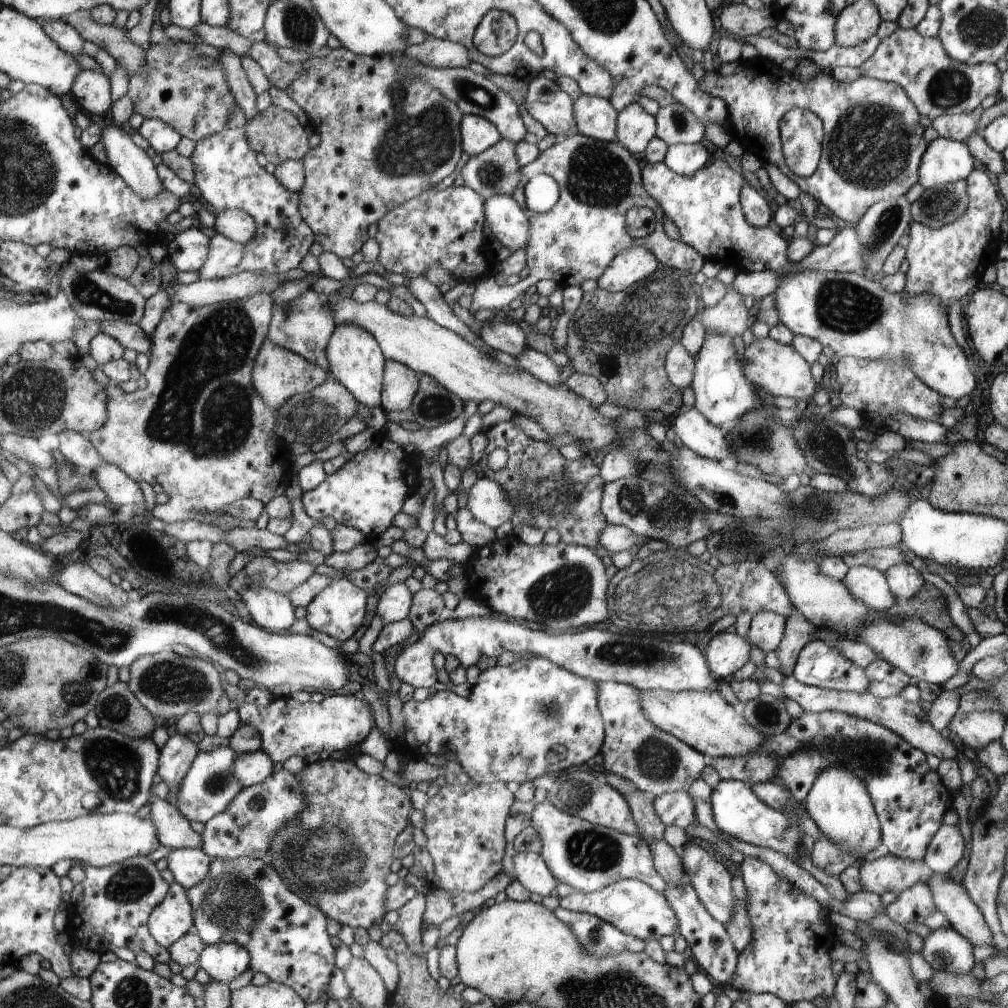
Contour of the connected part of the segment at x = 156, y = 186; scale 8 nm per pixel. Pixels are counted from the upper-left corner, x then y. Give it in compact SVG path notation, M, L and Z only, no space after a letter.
M102 124L101 141L104 144L108 164L120 174L140 196L156 198L165 188L157 174L157 167L146 150L139 148L127 126Z

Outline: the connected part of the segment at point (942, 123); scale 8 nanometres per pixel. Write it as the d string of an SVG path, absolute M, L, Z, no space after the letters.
M978 106L976 110L968 113L956 115L938 116L932 122L932 128L936 130L939 137L966 142L972 134L978 134L978 120L982 116L982 108Z

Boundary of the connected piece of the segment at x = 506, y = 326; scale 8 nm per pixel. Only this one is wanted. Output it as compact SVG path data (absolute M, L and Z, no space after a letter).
M492 320L477 327L482 340L492 349L509 354L513 358L524 350L530 350L522 324L512 321Z

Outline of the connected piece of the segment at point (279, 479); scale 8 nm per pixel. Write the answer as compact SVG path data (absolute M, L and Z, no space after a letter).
M260 292L254 296L248 296L244 300L224 302L216 305L190 306L178 302L164 312L160 323L156 326L154 335L152 335L153 348L150 351L150 366L146 370L146 388L138 388L132 394L126 394L118 386L118 383L112 382L105 388L109 393L108 419L104 427L98 428L98 431L88 434L90 443L94 446L99 456L106 463L118 466L132 481L146 483L148 485L160 484L164 492L170 496L168 505L160 505L148 514L165 523L196 521L200 512L208 512L212 518L221 517L226 506L244 498L254 498L264 504L270 500L277 499L284 494L288 476L282 474L282 452L278 446L278 438L274 440L274 430L278 423L277 412L262 400L260 394L253 388L252 373L256 363L258 352L265 343L266 336L269 335L269 325L273 319L273 298L268 292Z

